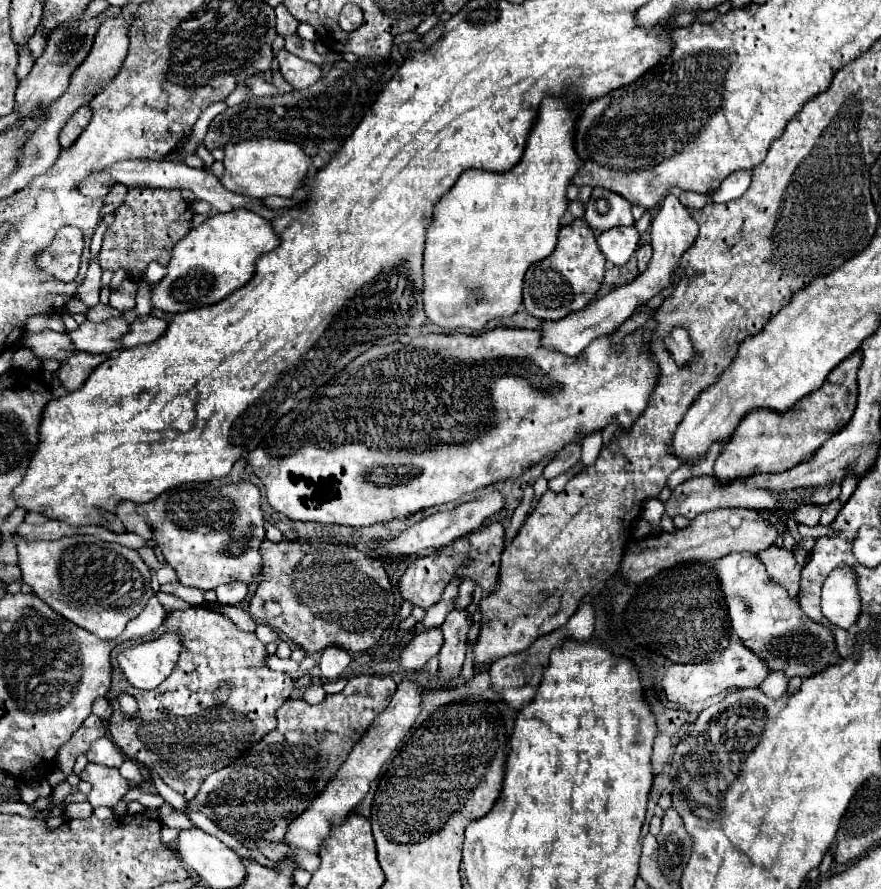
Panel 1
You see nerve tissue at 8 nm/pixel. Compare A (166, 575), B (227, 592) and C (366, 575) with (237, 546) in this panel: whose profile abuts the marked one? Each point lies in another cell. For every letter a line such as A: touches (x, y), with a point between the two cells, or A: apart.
A: touches (173, 570)
B: touches (231, 582)
C: touches (261, 555)

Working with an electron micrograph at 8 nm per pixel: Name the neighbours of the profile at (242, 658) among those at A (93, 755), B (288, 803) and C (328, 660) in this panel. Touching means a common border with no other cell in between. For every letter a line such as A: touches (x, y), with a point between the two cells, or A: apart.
A: touches (117, 746)
B: touches (243, 752)
C: apart

